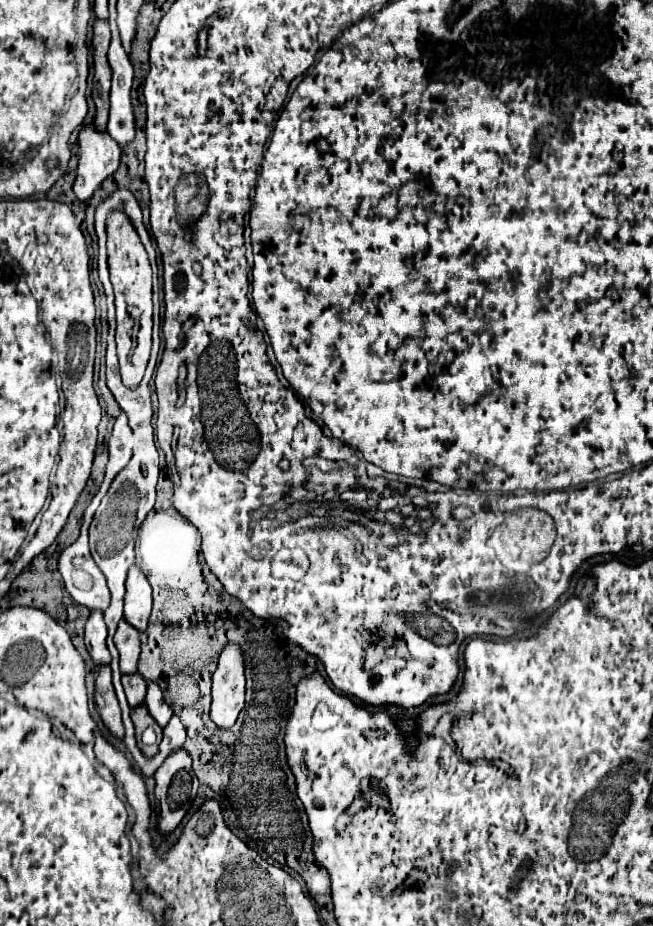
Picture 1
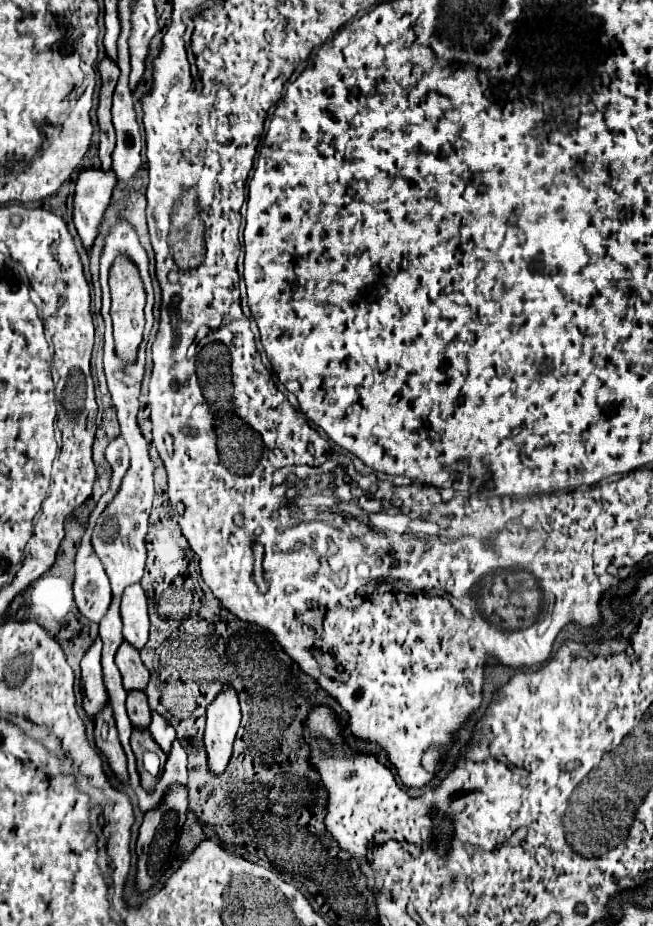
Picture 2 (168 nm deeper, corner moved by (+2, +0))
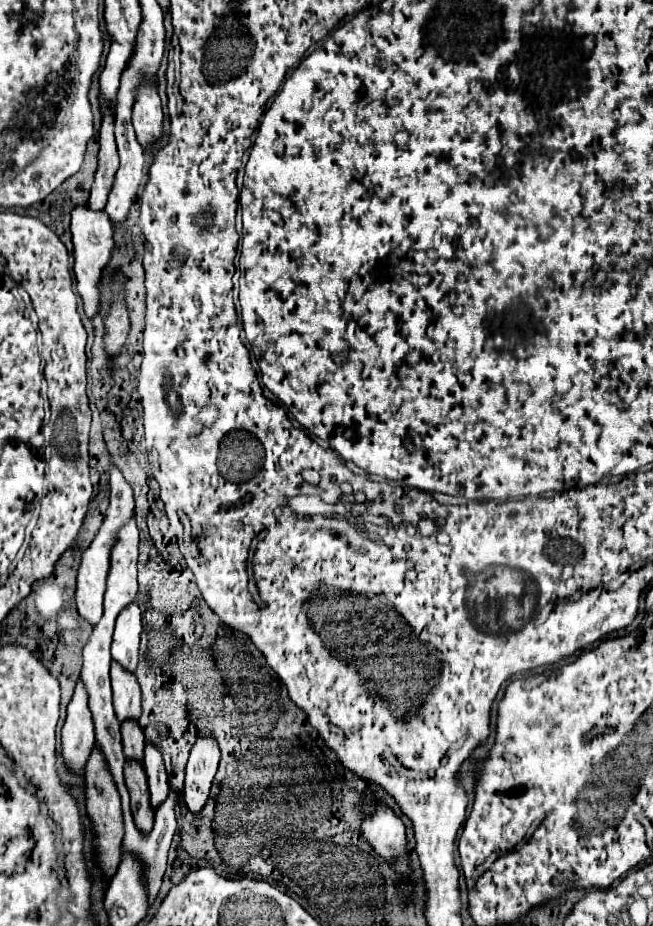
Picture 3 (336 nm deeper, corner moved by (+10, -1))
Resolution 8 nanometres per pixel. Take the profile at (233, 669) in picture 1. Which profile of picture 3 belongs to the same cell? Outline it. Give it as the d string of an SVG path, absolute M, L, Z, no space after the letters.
M213 737L197 739L187 763L183 789L183 801L191 813L199 813L205 807L217 765L219 765L217 741Z

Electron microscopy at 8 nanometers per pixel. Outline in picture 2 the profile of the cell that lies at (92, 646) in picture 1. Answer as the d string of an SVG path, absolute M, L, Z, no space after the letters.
M97 636L81 660L83 708L89 718L93 718L93 714L97 714L97 710L101 710L101 706L107 702L107 690L105 690L105 680L101 672L101 648L103 648L103 642Z

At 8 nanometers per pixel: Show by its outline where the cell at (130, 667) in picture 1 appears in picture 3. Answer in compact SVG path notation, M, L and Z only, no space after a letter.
M111 663L111 689L117 721L137 721L141 717L141 689L135 675L121 671L119 663Z

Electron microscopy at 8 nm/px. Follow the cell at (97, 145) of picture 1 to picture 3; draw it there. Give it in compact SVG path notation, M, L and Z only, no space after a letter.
M77 207L73 209L71 215L71 233L73 233L73 245L75 245L75 279L77 279L77 293L83 299L83 309L85 315L93 321L93 317L99 313L99 305L101 305L101 291L99 291L99 283L101 283L101 275L105 271L105 267L111 261L113 249L115 249L115 241L113 241L113 225L109 223L109 217L99 211L89 211L89 207Z

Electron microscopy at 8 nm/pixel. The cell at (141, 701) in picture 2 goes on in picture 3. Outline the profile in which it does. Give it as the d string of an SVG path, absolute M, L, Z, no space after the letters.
M121 723L121 733L123 733L123 753L125 753L125 759L143 761L145 735L143 735L139 723Z

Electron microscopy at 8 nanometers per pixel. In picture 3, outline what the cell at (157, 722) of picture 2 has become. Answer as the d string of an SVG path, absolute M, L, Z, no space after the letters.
M149 743L145 745L143 767L145 767L145 775L147 775L147 785L149 785L149 807L153 811L157 811L159 805L169 795L169 783L167 783L165 767L161 763L161 753L157 753L155 747L149 747Z

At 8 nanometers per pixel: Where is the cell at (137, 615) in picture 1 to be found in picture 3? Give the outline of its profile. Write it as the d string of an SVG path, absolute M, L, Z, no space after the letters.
M131 603L131 607L125 607L125 611L121 611L121 615L117 617L111 645L111 657L129 673L133 673L137 667L141 631L143 631L141 611L135 603Z

